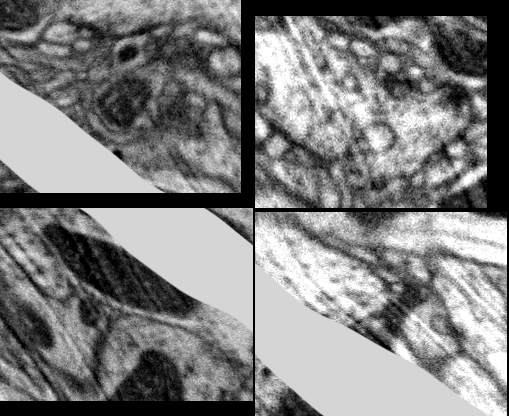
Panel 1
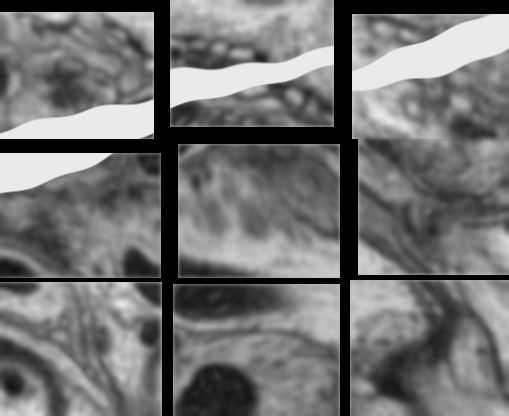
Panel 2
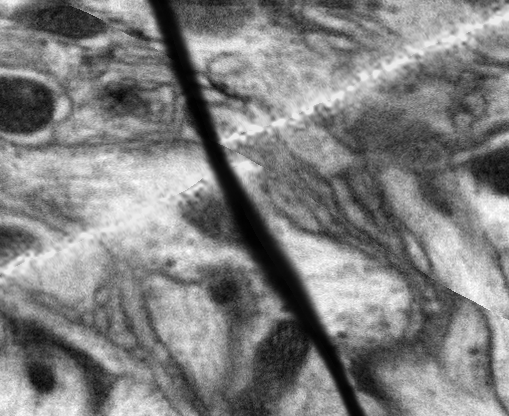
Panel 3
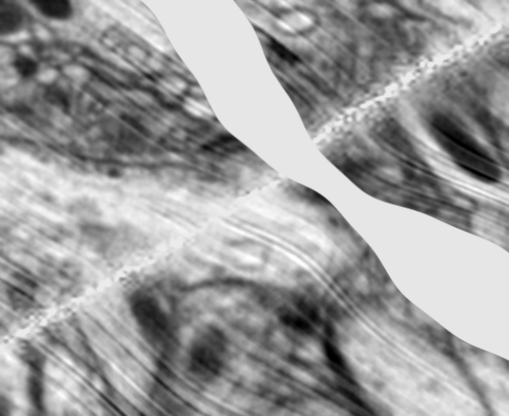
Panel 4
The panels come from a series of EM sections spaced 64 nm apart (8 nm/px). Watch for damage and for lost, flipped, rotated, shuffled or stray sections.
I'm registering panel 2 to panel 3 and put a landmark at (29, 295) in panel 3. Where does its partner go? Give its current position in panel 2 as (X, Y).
(0, 315)

